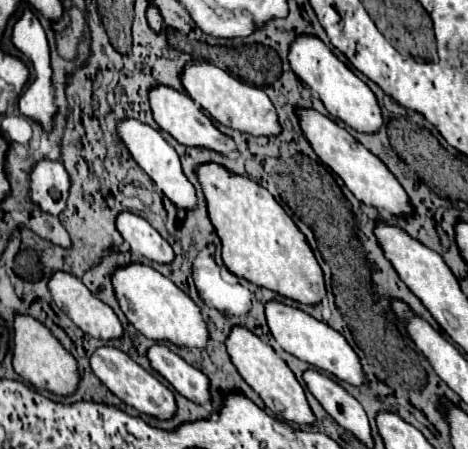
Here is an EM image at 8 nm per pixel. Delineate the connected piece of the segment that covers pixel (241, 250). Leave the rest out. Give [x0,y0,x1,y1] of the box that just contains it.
[196,162,326,302]

